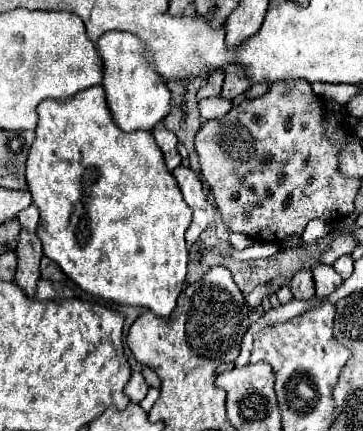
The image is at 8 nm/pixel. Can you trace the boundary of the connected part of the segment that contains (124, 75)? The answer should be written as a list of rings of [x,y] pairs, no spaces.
[[[111,32],[103,34],[103,38],[97,42],[97,48],[105,66],[103,88],[115,124],[123,132],[153,130],[155,124],[159,124],[171,112],[171,92],[165,80],[153,68],[153,62],[147,56],[147,46],[135,34]]]

